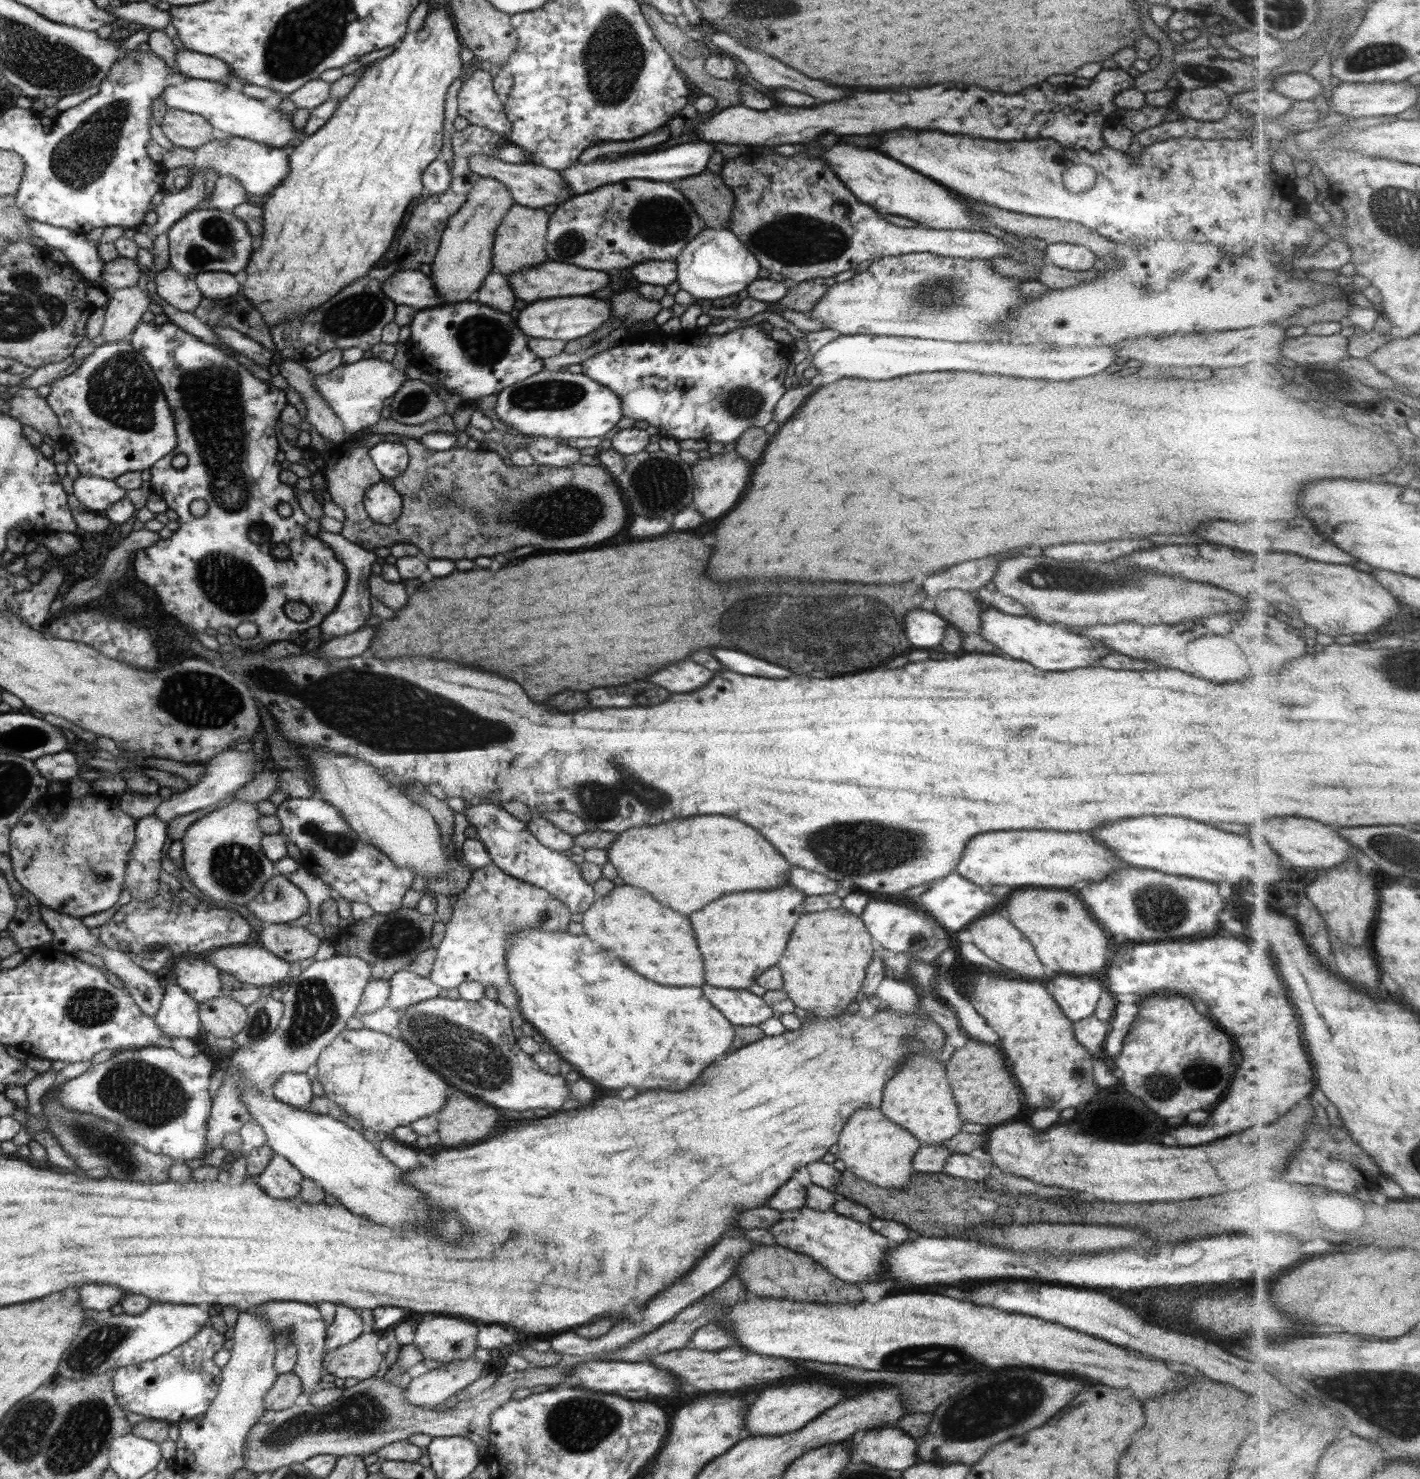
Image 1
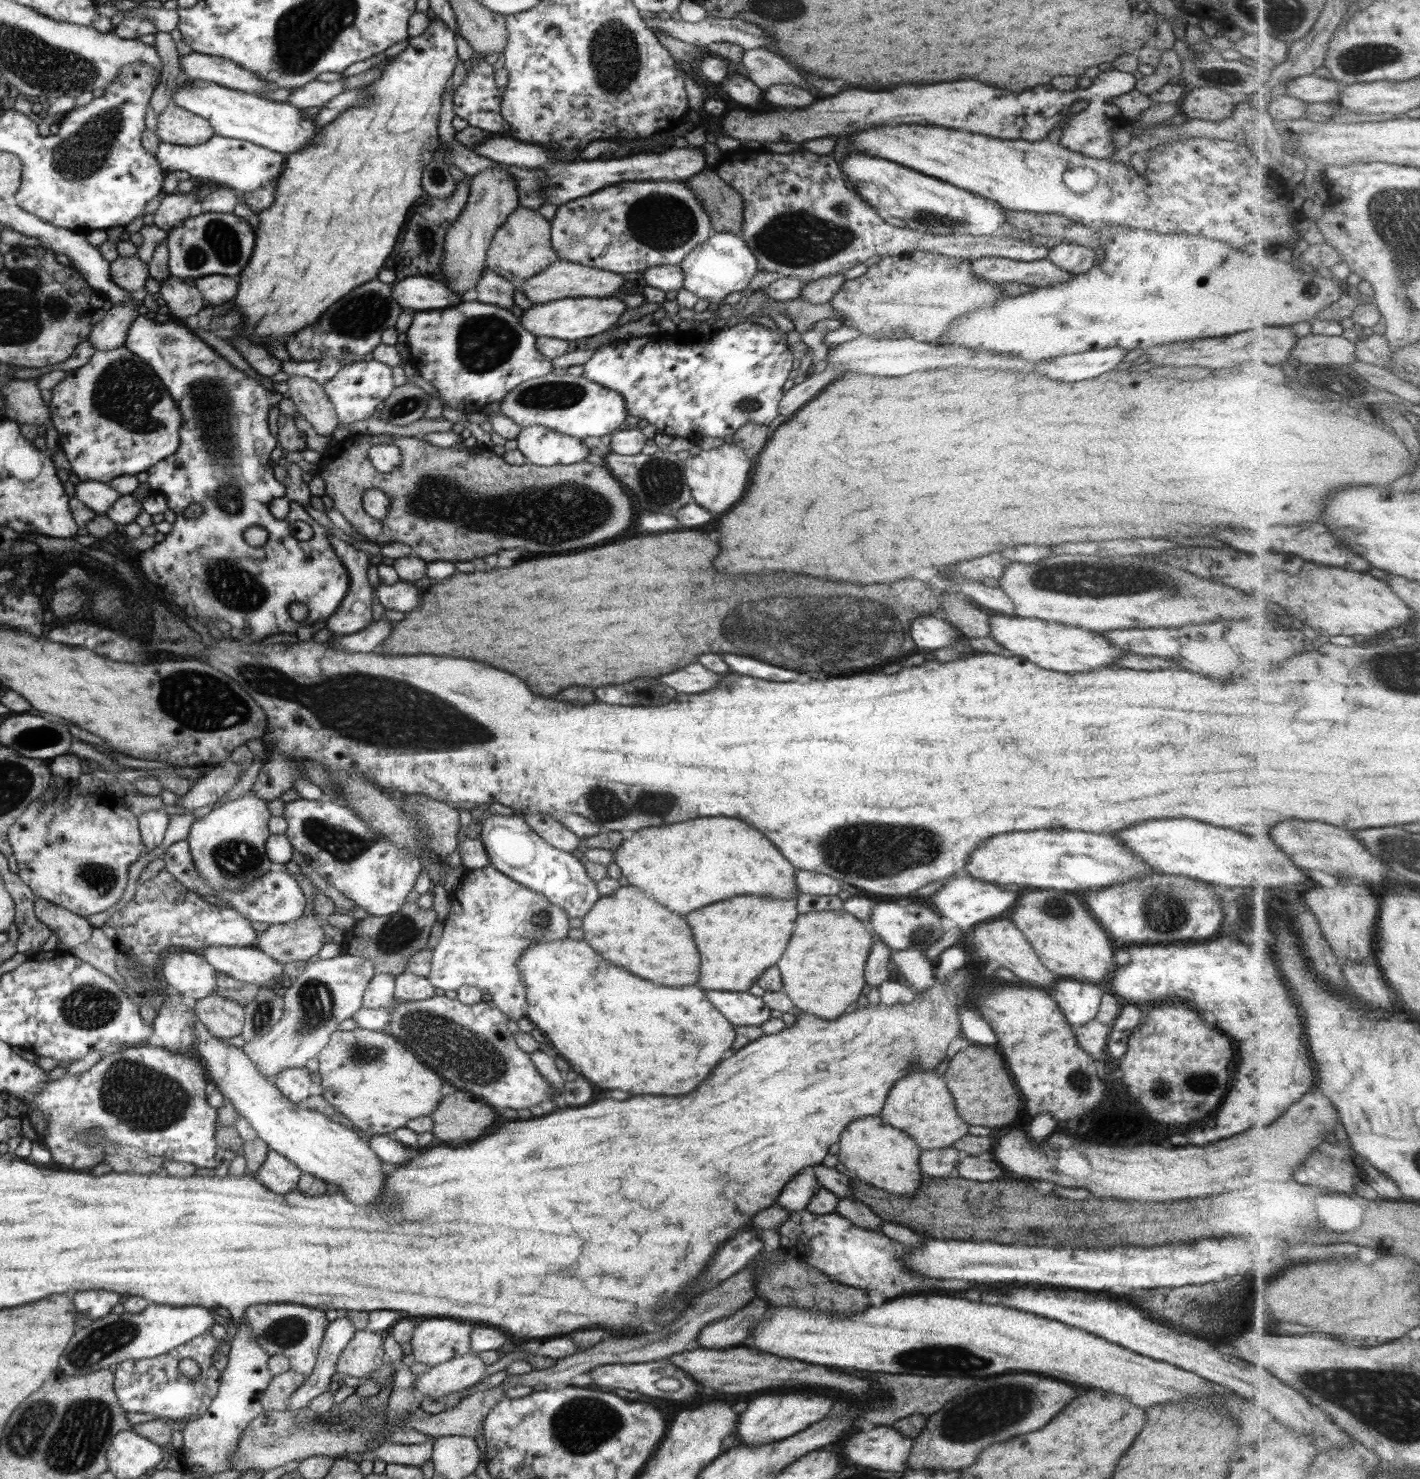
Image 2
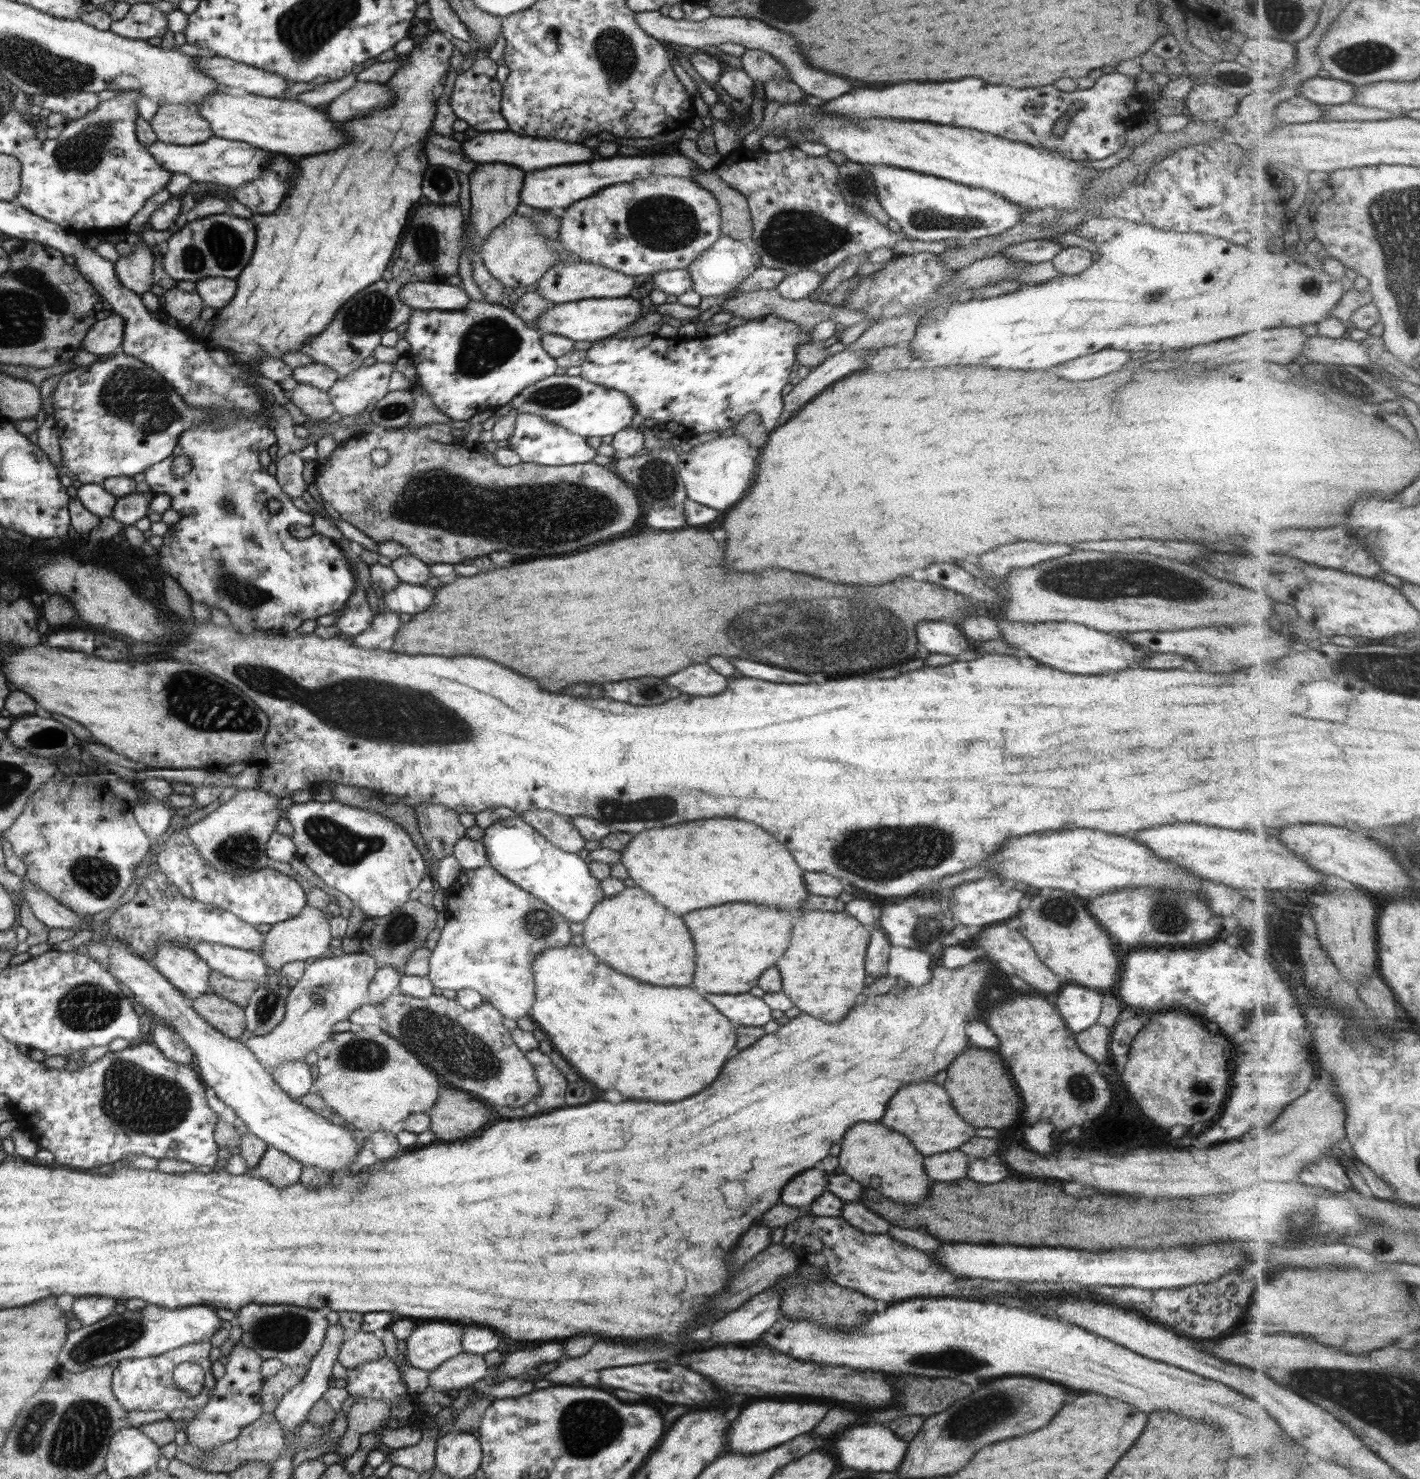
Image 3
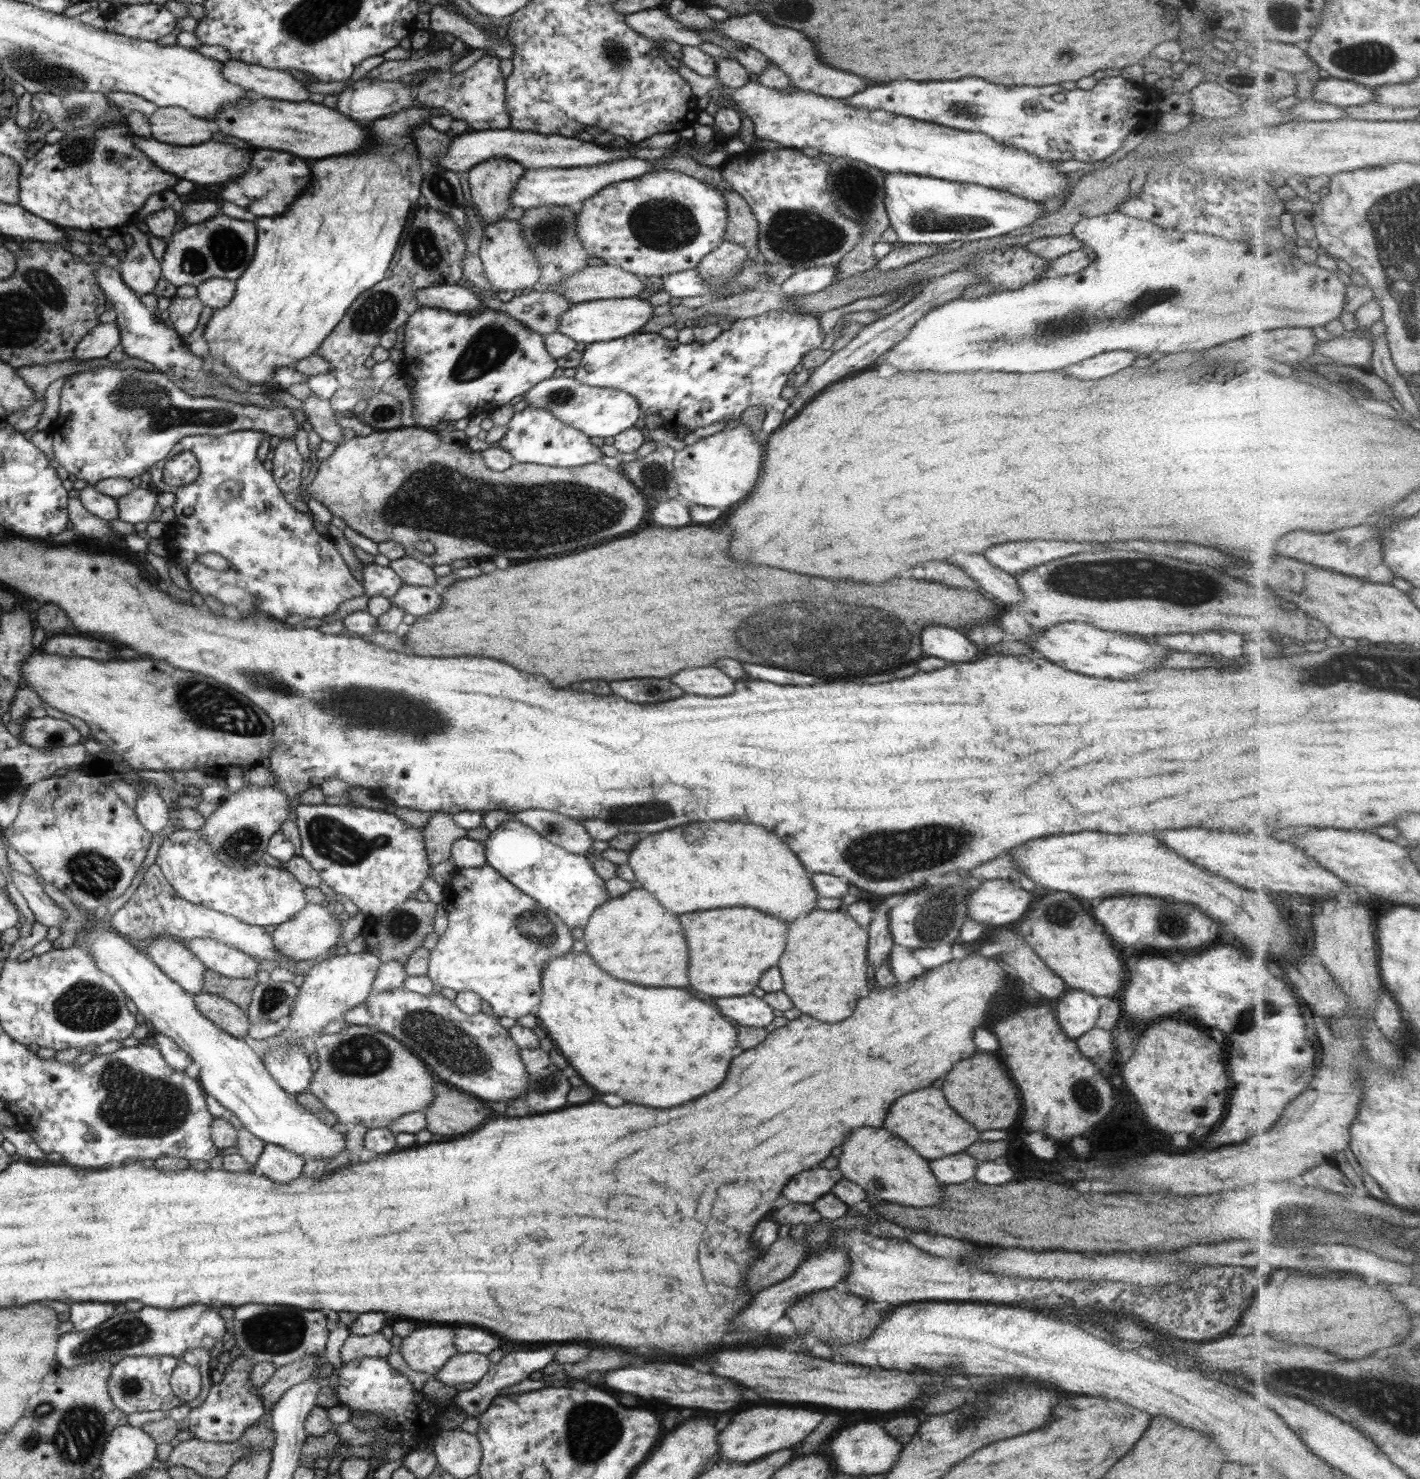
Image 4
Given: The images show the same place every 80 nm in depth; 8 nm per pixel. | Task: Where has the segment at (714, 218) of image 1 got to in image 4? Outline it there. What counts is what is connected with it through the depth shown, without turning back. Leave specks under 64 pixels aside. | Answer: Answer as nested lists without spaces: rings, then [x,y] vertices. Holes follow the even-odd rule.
[[[715,187],[726,201],[727,234],[726,241],[741,244],[749,250],[749,258],[754,261],[764,261],[757,249],[759,224],[743,196],[736,191]]]

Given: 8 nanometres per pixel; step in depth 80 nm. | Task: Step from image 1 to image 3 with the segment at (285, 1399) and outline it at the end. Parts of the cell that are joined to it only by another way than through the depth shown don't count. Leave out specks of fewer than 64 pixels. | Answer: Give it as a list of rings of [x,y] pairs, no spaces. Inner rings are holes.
[[[285,1367],[275,1376],[267,1378],[262,1390],[264,1413],[273,1412],[287,1391],[291,1391],[306,1378],[309,1367]]]

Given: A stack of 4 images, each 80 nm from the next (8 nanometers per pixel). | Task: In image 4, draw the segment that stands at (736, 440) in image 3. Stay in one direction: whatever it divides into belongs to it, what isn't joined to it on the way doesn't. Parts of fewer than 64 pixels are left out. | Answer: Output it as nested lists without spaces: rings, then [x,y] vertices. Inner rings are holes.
[[[745,424],[730,430],[720,431],[711,436],[698,439],[690,445],[676,445],[675,457],[672,468],[672,482],[677,485],[680,498],[694,504],[704,505],[708,508],[727,509],[732,504],[738,504],[746,498],[755,487],[762,470],[764,441],[756,439],[751,428]]]

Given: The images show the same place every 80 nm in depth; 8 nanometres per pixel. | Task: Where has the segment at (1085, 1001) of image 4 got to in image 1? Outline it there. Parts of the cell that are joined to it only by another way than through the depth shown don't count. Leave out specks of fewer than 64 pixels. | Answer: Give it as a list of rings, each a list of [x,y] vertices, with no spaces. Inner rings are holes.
[[[1064,973],[1046,981],[1045,987],[1072,1022],[1092,1015],[1100,995],[1106,990],[1096,978]]]

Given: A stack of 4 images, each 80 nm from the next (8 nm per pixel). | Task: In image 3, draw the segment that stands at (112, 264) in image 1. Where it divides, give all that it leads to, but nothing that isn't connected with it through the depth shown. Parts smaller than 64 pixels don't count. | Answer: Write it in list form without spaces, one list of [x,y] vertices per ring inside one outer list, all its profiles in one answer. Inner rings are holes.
[[[141,239],[138,246],[134,246],[132,252],[120,258],[114,263],[118,280],[128,290],[142,295],[150,291],[153,282],[154,253]]]

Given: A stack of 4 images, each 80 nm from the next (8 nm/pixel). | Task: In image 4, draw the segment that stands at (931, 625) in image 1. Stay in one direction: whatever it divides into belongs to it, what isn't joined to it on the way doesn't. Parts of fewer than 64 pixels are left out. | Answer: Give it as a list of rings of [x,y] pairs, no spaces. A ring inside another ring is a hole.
[[[926,626],[920,634],[922,650],[930,656],[948,660],[948,662],[972,662],[978,654],[978,648],[960,630],[946,626]]]

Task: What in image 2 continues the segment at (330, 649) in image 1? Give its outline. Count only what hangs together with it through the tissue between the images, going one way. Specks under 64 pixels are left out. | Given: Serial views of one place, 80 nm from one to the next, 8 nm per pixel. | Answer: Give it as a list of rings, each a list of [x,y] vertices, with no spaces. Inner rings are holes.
[[[382,616],[378,622],[370,623],[360,632],[335,637],[334,647],[348,652],[370,653],[384,638],[390,636],[393,624],[386,616]]]

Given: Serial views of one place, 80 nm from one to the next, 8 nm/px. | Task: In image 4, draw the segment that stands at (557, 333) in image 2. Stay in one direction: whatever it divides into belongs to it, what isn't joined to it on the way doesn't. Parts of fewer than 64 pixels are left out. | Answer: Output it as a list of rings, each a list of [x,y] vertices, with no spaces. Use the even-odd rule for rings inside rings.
[[[612,297],[606,300],[593,300],[585,303],[578,303],[569,306],[566,312],[560,315],[558,321],[558,332],[586,345],[618,340],[624,336],[630,336],[642,328],[652,315],[654,315],[653,304],[647,299],[640,297],[624,298]]]

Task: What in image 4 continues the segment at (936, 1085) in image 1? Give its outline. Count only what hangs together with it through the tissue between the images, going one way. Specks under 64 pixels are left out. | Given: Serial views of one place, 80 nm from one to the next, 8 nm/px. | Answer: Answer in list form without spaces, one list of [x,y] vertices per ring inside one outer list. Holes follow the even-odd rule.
[[[922,1088],[906,1096],[900,1096],[890,1106],[890,1114],[886,1116],[884,1126],[893,1135],[904,1139],[916,1152],[920,1152],[920,1156],[924,1156],[929,1161],[948,1154],[964,1153],[968,1146],[980,1138],[980,1132],[952,1110],[942,1090],[936,1090],[936,1088]]]

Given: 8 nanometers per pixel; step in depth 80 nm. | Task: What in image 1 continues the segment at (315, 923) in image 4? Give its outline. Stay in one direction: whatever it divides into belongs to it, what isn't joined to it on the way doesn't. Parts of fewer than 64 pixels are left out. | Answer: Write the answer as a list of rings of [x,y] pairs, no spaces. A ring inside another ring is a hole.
[[[265,923],[258,940],[268,952],[291,963],[314,957],[320,946],[320,938],[310,934],[306,926],[292,927],[286,923]]]

